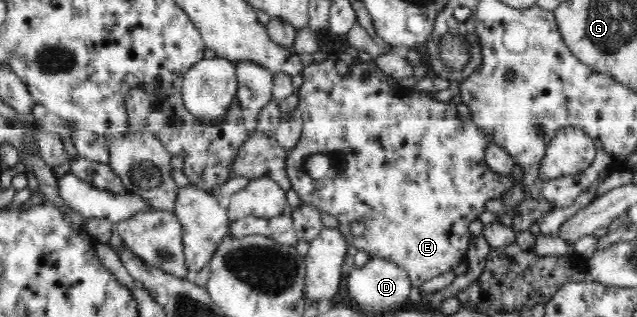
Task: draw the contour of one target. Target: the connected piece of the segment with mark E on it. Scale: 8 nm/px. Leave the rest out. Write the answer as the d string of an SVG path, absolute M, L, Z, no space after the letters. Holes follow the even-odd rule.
M326 58L321 62L314 61L312 64L303 67L301 73L303 83L299 90L296 90L296 94L299 96L297 113L303 120L303 133L298 144L289 150L285 164L287 177L291 183L290 187L293 188L293 191L296 191L299 199L304 203L313 205L324 213L337 217L338 229L345 236L348 246L351 245L357 250L368 252L370 258L382 258L393 261L396 265L407 271L411 284L414 287L420 287L425 281L452 271L460 263L466 261L470 241L473 237L468 228L470 223L476 221L478 215L485 211L484 206L490 199L498 199L501 195L506 195L514 187L514 181L511 175L500 175L488 168L488 165L485 163L485 152L488 149L488 145L490 145L490 139L482 133L472 120L464 121L464 119L461 119L455 104L437 101L426 90L418 91L394 85L394 78L384 74L375 61L363 62L358 58L354 59L354 63L350 66L350 73L343 76L336 72L336 68L334 68L335 63L336 60ZM316 153L324 153L332 157L331 164L333 165L334 172L326 179L314 180L310 175L306 175L304 169L302 169L306 159L312 155L317 155ZM354 221L362 221L366 225L366 231L362 237L354 237L352 235L350 225Z

